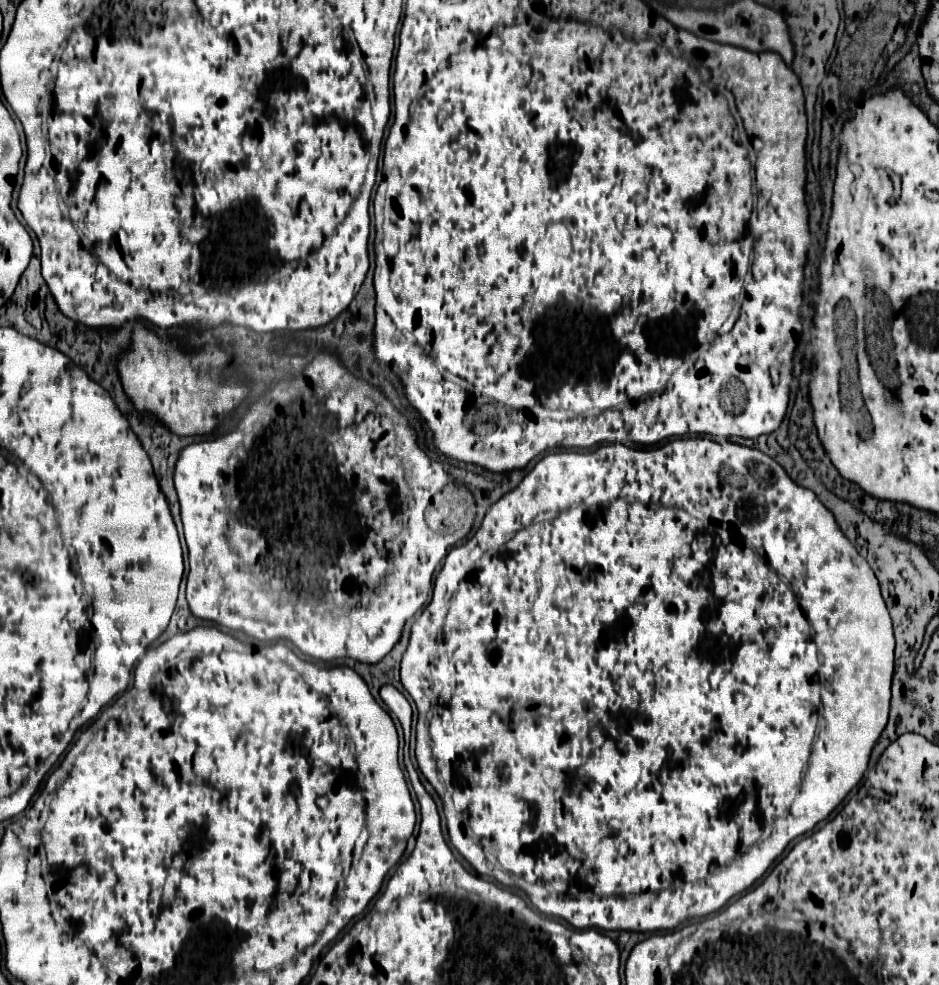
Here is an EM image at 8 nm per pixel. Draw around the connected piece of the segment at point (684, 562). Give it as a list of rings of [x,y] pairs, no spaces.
[[[682,438],[682,440],[670,440],[670,442],[666,442],[666,444],[662,444],[662,446],[656,446],[656,448],[630,448],[630,446],[624,446],[624,444],[606,444],[606,446],[598,446],[598,448],[596,448],[596,450],[590,450],[590,452],[556,452],[556,454],[548,454],[548,456],[544,456],[544,458],[542,458],[542,460],[540,460],[540,462],[538,462],[538,464],[536,464],[536,466],[534,466],[534,470],[532,470],[532,472],[528,472],[528,474],[526,474],[526,476],[524,476],[524,480],[522,480],[522,482],[520,482],[520,484],[518,484],[518,486],[516,486],[516,488],[514,488],[514,490],[512,490],[512,492],[508,492],[508,494],[504,494],[504,496],[502,496],[502,498],[500,498],[500,500],[498,500],[498,502],[496,502],[496,504],[492,504],[492,506],[490,506],[490,508],[488,508],[488,512],[486,512],[486,516],[484,516],[484,520],[482,520],[482,524],[480,524],[480,528],[478,528],[478,530],[476,530],[476,534],[474,534],[474,536],[472,536],[472,540],[466,540],[466,542],[464,542],[464,544],[460,544],[460,546],[456,546],[456,548],[452,548],[452,550],[450,550],[450,554],[448,554],[448,556],[446,556],[446,560],[444,560],[444,566],[442,566],[442,570],[440,570],[440,572],[438,572],[438,576],[436,576],[436,580],[434,580],[434,594],[432,594],[432,600],[430,600],[430,604],[428,604],[428,606],[426,606],[426,608],[424,608],[424,610],[422,610],[422,614],[420,614],[420,616],[418,616],[418,618],[416,618],[416,620],[414,620],[414,624],[412,624],[412,630],[410,630],[410,642],[408,642],[408,648],[406,648],[406,652],[404,652],[404,656],[402,656],[402,664],[400,664],[400,682],[402,682],[402,686],[404,686],[404,688],[406,688],[406,692],[408,692],[408,694],[410,694],[410,696],[412,696],[412,698],[414,698],[414,702],[416,702],[416,708],[418,708],[418,714],[420,714],[420,716],[418,716],[418,726],[416,726],[416,752],[418,752],[418,754],[416,754],[416,758],[418,758],[418,764],[420,764],[420,760],[426,760],[426,766],[422,766],[422,764],[420,764],[420,770],[422,770],[422,774],[424,774],[424,776],[426,776],[426,780],[428,780],[428,782],[430,782],[430,784],[432,784],[432,786],[434,786],[434,790],[436,790],[436,792],[438,792],[438,796],[440,796],[440,798],[442,798],[442,802],[444,802],[444,816],[446,816],[446,826],[448,826],[448,836],[450,836],[450,843],[451,843],[451,845],[452,845],[452,846],[454,846],[454,848],[456,848],[456,850],[458,850],[458,852],[460,852],[460,854],[462,854],[462,856],[464,856],[464,860],[466,860],[466,862],[468,862],[468,864],[470,864],[470,866],[472,866],[472,868],[474,868],[474,870],[476,870],[476,872],[478,872],[478,874],[480,874],[480,876],[488,876],[488,878],[492,878],[492,880],[496,880],[496,882],[500,882],[500,884],[504,884],[504,886],[508,886],[508,888],[512,888],[512,886],[516,886],[516,888],[520,888],[520,890],[524,890],[524,892],[526,892],[526,894],[528,894],[528,898],[530,898],[530,900],[532,900],[532,904],[534,904],[534,908],[538,908],[538,910],[540,910],[540,912],[542,912],[542,914],[546,914],[546,916],[554,916],[554,918],[562,918],[562,920],[566,920],[566,922],[568,922],[568,924],[572,924],[572,926],[574,926],[574,928],[580,928],[580,930],[584,930],[584,928],[600,928],[600,930],[630,930],[630,932],[656,932],[656,930],[674,930],[674,928],[676,928],[676,926],[678,926],[678,924],[682,924],[682,922],[684,922],[684,920],[690,920],[690,918],[702,918],[702,916],[708,916],[708,914],[712,914],[712,912],[716,912],[716,910],[720,910],[720,908],[722,908],[722,906],[724,906],[724,904],[726,904],[726,902],[728,902],[728,900],[730,900],[730,898],[734,898],[734,896],[738,896],[738,894],[742,894],[742,892],[744,892],[744,890],[748,890],[748,888],[750,888],[750,886],[752,886],[752,884],[754,884],[754,882],[756,882],[756,880],[758,880],[758,878],[762,878],[762,876],[764,876],[764,872],[766,872],[766,870],[768,870],[768,868],[770,868],[770,866],[772,866],[772,862],[774,862],[774,860],[776,860],[776,858],[778,858],[778,856],[780,856],[780,854],[782,854],[782,852],[784,852],[784,848],[786,848],[786,846],[788,846],[788,844],[790,844],[790,842],[792,842],[792,840],[794,840],[794,838],[798,838],[798,836],[802,836],[802,834],[806,834],[806,832],[810,832],[810,830],[812,830],[812,828],[814,828],[814,826],[816,826],[816,824],[818,824],[818,822],[822,822],[822,820],[824,820],[824,818],[828,818],[828,816],[830,816],[830,812],[832,812],[832,810],[834,810],[834,808],[836,808],[836,806],[838,806],[838,804],[840,804],[840,802],[842,802],[842,800],[844,800],[844,798],[846,798],[846,794],[848,794],[848,792],[850,792],[850,790],[852,790],[852,788],[854,788],[854,786],[856,786],[856,784],[858,784],[858,782],[860,782],[860,778],[862,778],[862,774],[864,774],[864,772],[866,772],[866,766],[868,766],[868,758],[870,758],[870,752],[872,752],[872,748],[874,748],[874,744],[876,744],[876,740],[878,740],[878,736],[880,736],[880,732],[882,732],[882,730],[884,730],[884,726],[886,726],[886,722],[888,722],[888,708],[890,708],[890,680],[892,680],[892,670],[894,670],[894,636],[892,636],[892,626],[890,626],[890,616],[888,616],[888,610],[886,610],[886,604],[884,604],[884,600],[882,600],[882,594],[880,594],[880,586],[878,586],[878,580],[876,580],[876,576],[874,576],[874,572],[872,572],[872,570],[870,570],[870,568],[868,568],[868,562],[866,562],[866,560],[864,560],[864,558],[862,558],[862,556],[860,556],[860,554],[858,554],[858,552],[856,552],[856,548],[854,548],[854,546],[852,546],[852,544],[850,544],[850,542],[848,542],[848,538],[846,538],[846,536],[844,536],[844,534],[842,534],[842,532],[840,532],[840,528],[838,528],[838,524],[836,524],[836,520],[834,520],[834,516],[832,516],[832,514],[830,514],[830,512],[828,512],[828,510],[826,510],[826,508],[824,508],[824,506],[822,506],[822,502],[820,502],[820,500],[818,500],[818,498],[816,498],[816,494],[814,494],[814,492],[812,492],[812,490],[806,490],[806,488],[802,488],[802,486],[798,486],[798,484],[794,484],[794,482],[792,482],[792,480],[790,480],[790,476],[788,476],[788,474],[786,474],[786,472],[784,472],[784,470],[782,470],[782,466],[780,466],[780,464],[778,464],[778,462],[776,462],[776,460],[772,460],[772,458],[770,458],[770,456],[766,456],[766,454],[762,454],[762,452],[760,452],[760,450],[754,450],[754,448],[746,448],[746,446],[738,446],[738,444],[732,444],[732,442],[724,442],[724,444],[720,444],[720,442],[714,442],[714,440],[708,440],[708,438]]]

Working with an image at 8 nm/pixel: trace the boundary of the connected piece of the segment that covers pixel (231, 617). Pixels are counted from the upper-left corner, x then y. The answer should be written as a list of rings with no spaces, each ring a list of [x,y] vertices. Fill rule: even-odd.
[[[320,352],[314,358],[314,362],[310,362],[306,366],[302,378],[296,378],[292,382],[274,384],[272,390],[268,392],[268,396],[262,398],[260,402],[256,402],[246,412],[244,420],[240,422],[240,426],[232,434],[218,438],[218,440],[190,444],[188,448],[184,448],[180,452],[178,462],[176,462],[174,484],[176,484],[176,492],[178,492],[178,500],[180,500],[180,514],[182,514],[184,536],[186,536],[186,544],[188,544],[190,571],[187,577],[186,598],[188,598],[192,614],[202,620],[218,622],[230,630],[242,630],[244,634],[254,636],[262,642],[286,638],[304,654],[318,658],[318,660],[324,660],[324,662],[330,662],[334,658],[354,658],[354,660],[366,662],[366,664],[380,662],[392,650],[392,646],[400,640],[404,622],[408,618],[412,618],[418,612],[418,608],[422,608],[426,604],[428,594],[432,590],[432,574],[434,574],[436,566],[444,560],[448,550],[470,532],[472,520],[474,520],[472,494],[460,482],[452,480],[442,470],[442,466],[438,462],[432,462],[416,446],[414,432],[406,426],[404,418],[392,408],[392,404],[380,392],[376,392],[370,384],[366,384],[360,378],[354,378],[340,364],[340,360],[330,352]],[[230,476],[238,478],[238,494],[242,498],[240,512],[238,512],[238,516],[234,514],[232,518],[226,514],[226,500],[224,500],[224,492],[222,492],[222,486],[228,482]],[[436,498],[438,498],[438,524],[434,530],[432,526],[426,524],[426,518],[430,518],[428,510],[432,508]],[[228,522],[236,522],[234,532],[228,530],[230,528]],[[244,528],[248,530],[246,536],[242,532]],[[328,584],[338,584],[338,588],[342,588],[346,592],[346,600],[352,596],[352,604],[330,606],[328,598],[326,598]],[[358,594],[360,594],[360,604],[356,604]]]

